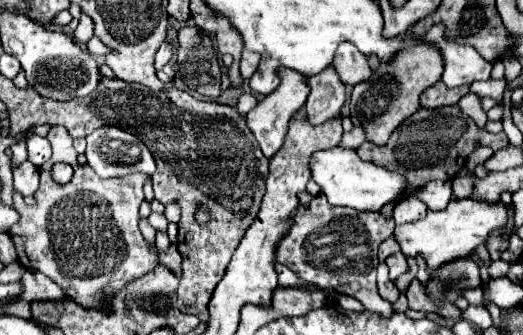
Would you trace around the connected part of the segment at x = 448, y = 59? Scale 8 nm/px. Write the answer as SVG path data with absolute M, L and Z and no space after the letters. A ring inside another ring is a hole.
M435 24L425 36L421 36L425 44L435 44L443 56L443 76L447 88L473 84L477 80L489 80L491 64L469 44L449 42L445 40L445 26Z

